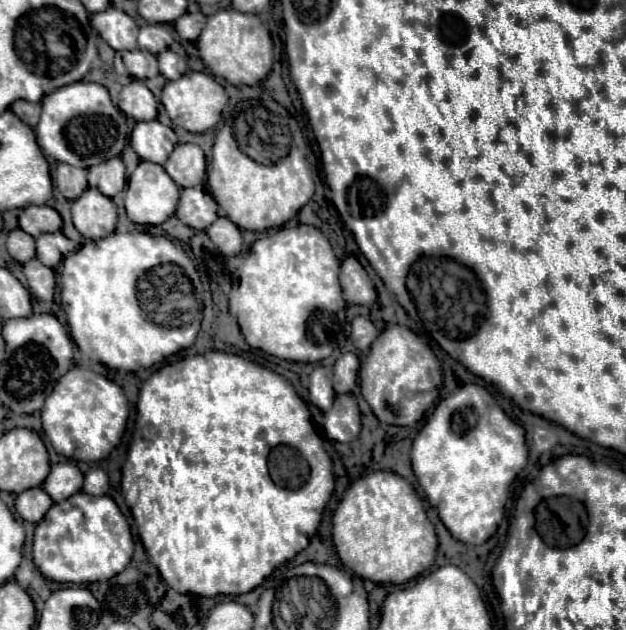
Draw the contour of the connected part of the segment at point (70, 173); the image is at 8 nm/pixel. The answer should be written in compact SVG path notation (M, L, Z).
M58 163L58 167L56 167L56 183L58 183L58 191L66 199L72 201L88 187L86 169L70 167L68 163Z

